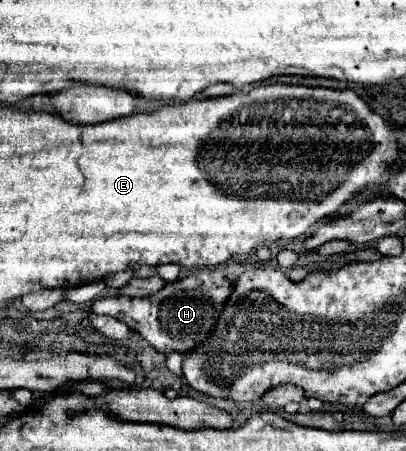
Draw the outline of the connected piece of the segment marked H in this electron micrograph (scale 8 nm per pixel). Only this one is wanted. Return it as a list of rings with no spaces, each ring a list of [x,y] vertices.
[[[202,269],[192,271],[190,275],[174,283],[168,283],[162,291],[150,297],[98,297],[92,301],[90,311],[124,321],[126,325],[130,325],[130,329],[138,331],[154,349],[162,351],[164,355],[168,355],[170,351],[188,353],[210,333],[218,319],[218,313],[222,311],[222,305],[230,297],[232,287],[234,283],[228,281],[222,273]]]

